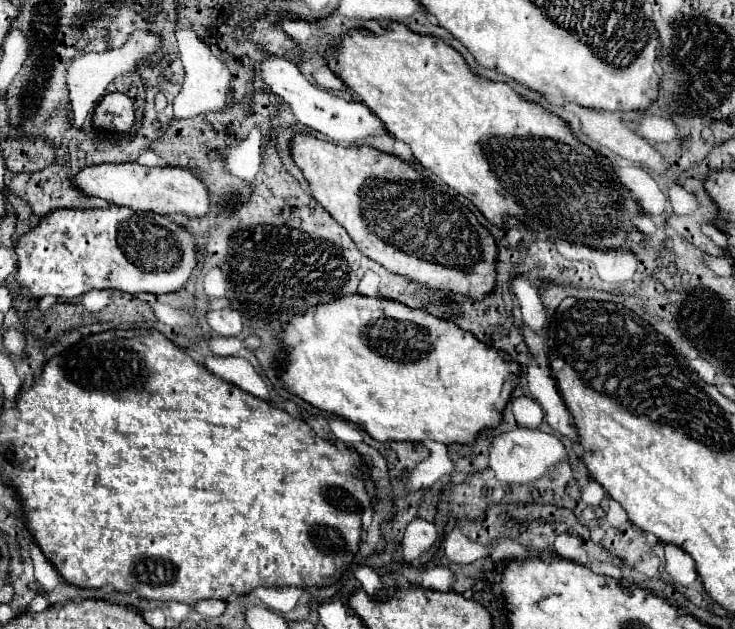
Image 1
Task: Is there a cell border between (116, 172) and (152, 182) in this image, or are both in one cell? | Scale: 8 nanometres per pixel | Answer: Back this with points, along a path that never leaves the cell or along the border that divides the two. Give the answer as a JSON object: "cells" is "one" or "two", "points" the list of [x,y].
{"cells":"one","points":[[134,186]]}

